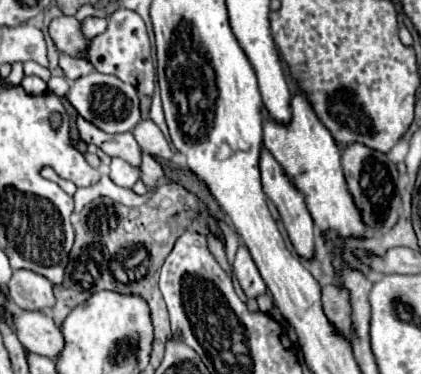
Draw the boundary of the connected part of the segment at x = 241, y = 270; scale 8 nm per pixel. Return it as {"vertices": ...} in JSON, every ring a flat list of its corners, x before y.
{"vertices":[[239,246,235,262,233,262,233,270,235,270,235,276,237,276,247,298,257,298,257,296,265,294,267,286,265,286,259,270,245,246]]}

